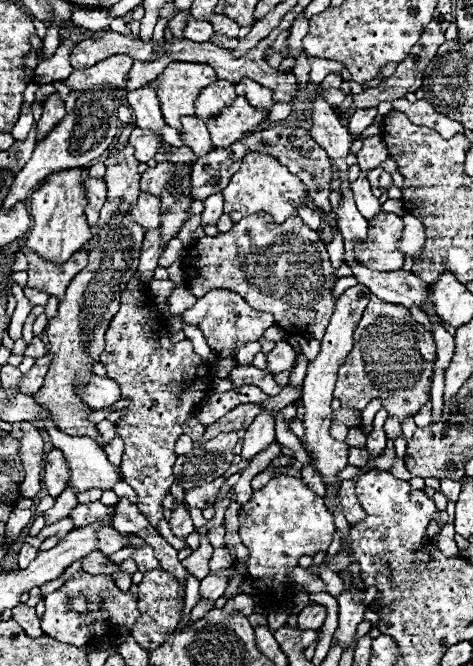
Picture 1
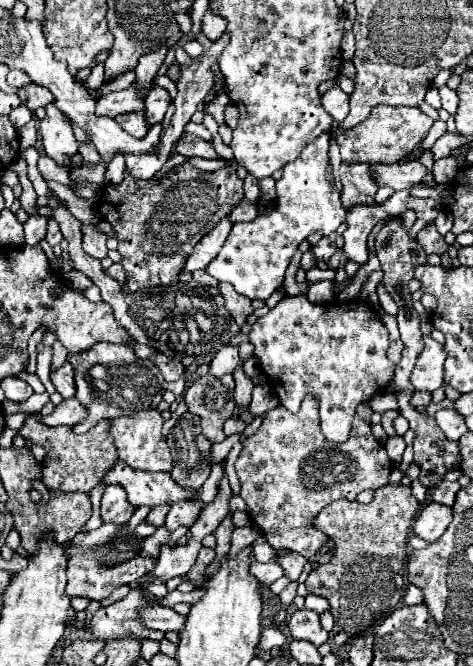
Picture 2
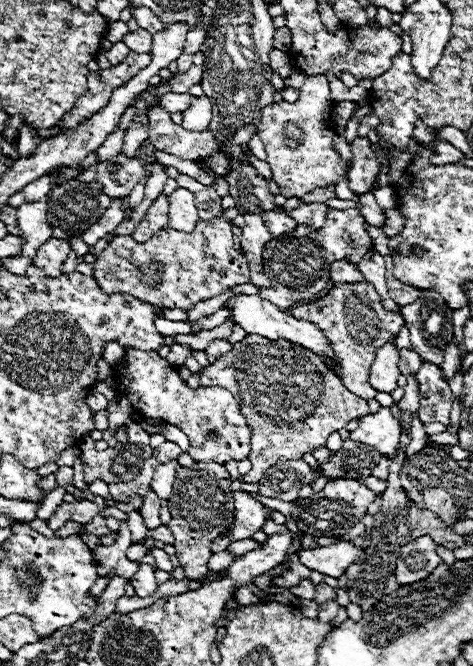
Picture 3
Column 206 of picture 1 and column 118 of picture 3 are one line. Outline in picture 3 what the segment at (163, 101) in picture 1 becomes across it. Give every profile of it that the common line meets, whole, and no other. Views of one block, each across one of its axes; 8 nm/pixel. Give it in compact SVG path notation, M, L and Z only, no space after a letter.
M130 52L128 60L124 60L124 64L90 72L88 75L88 92L78 98L76 106L72 108L72 114L64 114L62 130L76 128L82 120L96 114L100 108L104 108L110 100L112 90L116 86L128 82L132 76L136 76L138 70L146 68L148 64L150 64L150 56L140 56L136 52Z

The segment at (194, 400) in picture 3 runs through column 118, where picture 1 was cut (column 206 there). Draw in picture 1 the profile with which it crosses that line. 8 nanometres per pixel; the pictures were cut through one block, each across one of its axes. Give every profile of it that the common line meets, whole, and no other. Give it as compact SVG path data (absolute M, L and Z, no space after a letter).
M134 276L122 292L118 314L108 324L100 362L104 364L108 378L120 386L120 398L130 400L124 408L126 414L116 424L116 436L124 440L120 470L124 480L136 490L142 514L152 526L158 526L158 520L164 518L162 496L174 484L174 444L184 434L184 422L194 418L198 404L212 390L212 368L194 354L190 340L170 342L170 334L166 326L162 326L162 320L150 316L152 304L150 292L142 288L140 278Z

